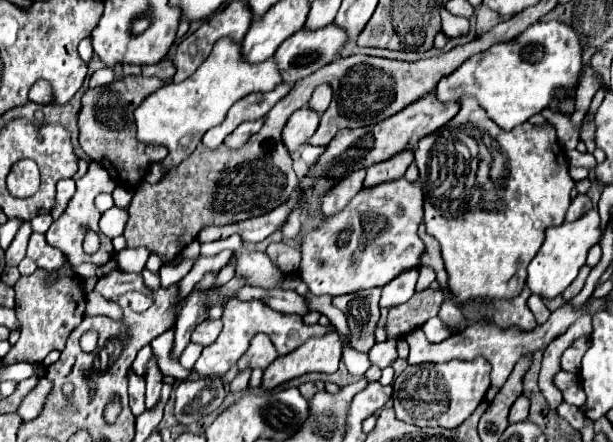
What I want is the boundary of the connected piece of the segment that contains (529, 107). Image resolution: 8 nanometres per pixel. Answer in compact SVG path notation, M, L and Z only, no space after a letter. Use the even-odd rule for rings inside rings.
M540 20L528 26L514 40L494 44L468 58L454 74L438 82L436 94L440 100L460 100L460 96L472 96L480 102L492 122L496 122L502 130L512 130L514 126L524 124L530 116L546 110L558 90L568 96L560 100L559 110L571 116L575 111L574 96L582 66L582 44L578 34L560 20Z

